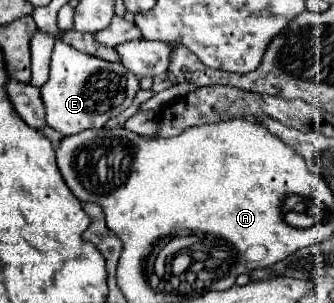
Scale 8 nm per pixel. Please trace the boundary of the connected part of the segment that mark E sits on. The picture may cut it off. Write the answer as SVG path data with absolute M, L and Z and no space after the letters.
M56 40L50 60L50 78L40 88L46 108L46 124L64 136L82 132L86 128L102 128L110 118L118 116L132 104L138 88L138 78L126 72L120 62L106 62L88 56L70 48L62 40Z

